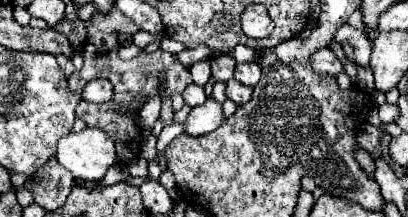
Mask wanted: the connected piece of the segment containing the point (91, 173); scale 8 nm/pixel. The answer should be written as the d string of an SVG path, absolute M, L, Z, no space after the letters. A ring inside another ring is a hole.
M85 128L79 134L69 134L57 144L57 160L75 178L97 182L109 166L117 164L115 142L99 128Z

